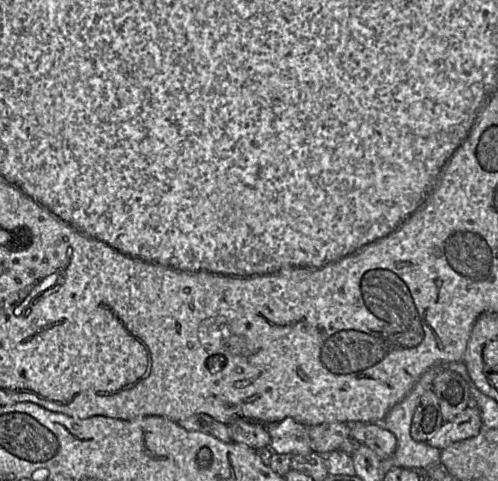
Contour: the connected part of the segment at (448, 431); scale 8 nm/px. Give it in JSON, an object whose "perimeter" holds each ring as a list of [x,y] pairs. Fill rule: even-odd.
{"perimeter":[[[473,405],[452,420],[446,421],[427,443],[442,450],[454,442],[479,434],[482,429],[481,412],[476,405]]]}

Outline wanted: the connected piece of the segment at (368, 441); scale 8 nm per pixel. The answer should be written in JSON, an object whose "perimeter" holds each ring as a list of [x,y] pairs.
{"perimeter":[[[353,423],[350,425],[350,435],[373,450],[381,461],[391,457],[397,447],[395,435],[381,423]]]}

